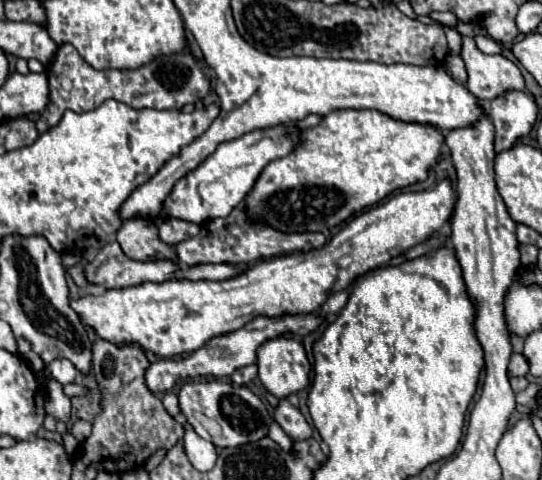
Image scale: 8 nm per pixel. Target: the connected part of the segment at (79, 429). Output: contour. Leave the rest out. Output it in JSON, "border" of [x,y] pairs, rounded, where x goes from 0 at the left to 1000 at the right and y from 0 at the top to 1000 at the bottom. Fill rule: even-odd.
{"border":[[[140,877],[137,890],[133,890],[133,906],[144,915],[144,919],[155,919],[166,910],[166,898],[170,898],[170,885],[162,877]]]}

